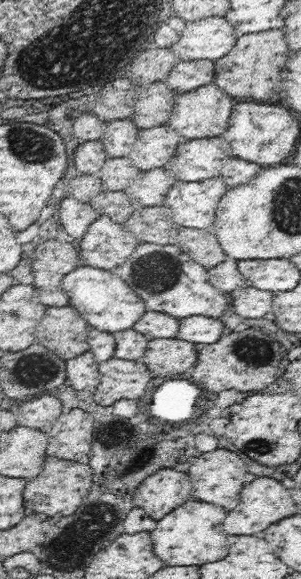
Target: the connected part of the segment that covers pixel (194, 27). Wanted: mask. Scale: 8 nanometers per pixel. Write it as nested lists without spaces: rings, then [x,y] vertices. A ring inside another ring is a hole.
[[[209,16],[187,21],[173,50],[181,61],[219,60],[235,46],[235,29],[226,17]]]

